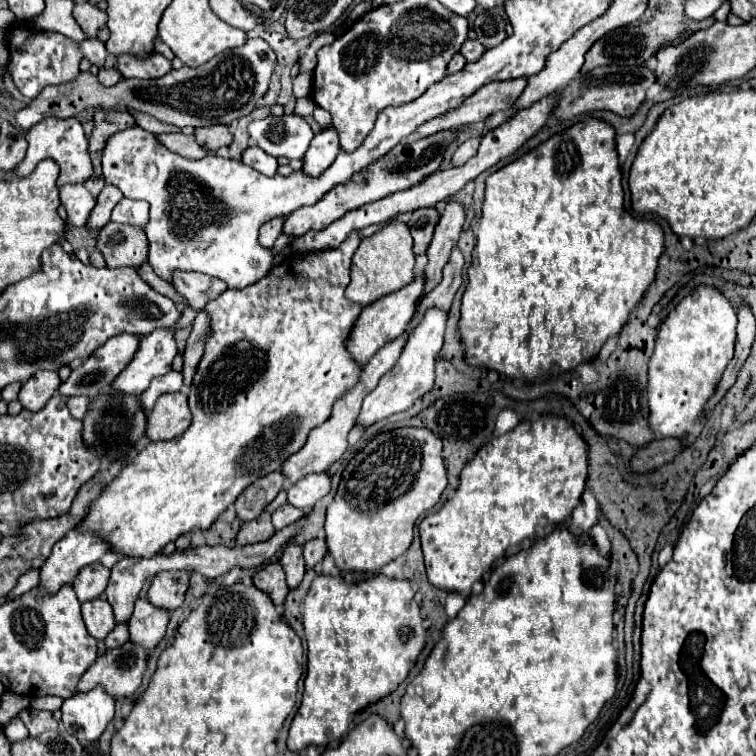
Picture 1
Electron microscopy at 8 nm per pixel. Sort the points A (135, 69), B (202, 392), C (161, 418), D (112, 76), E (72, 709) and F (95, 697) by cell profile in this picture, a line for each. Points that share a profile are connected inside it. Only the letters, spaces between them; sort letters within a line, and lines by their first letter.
A
B
C
D
E F

